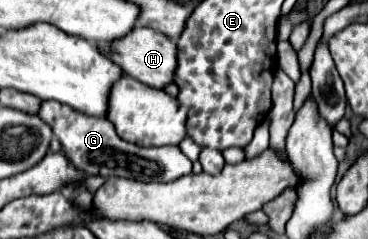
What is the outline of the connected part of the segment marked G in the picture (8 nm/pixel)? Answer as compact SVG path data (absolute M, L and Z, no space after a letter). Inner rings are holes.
M42 101L38 115L42 115L42 119L54 129L54 135L60 139L68 159L86 175L100 175L100 177L118 175L136 181L168 183L182 175L192 173L192 161L178 147L174 145L140 147L136 143L130 143L114 131L114 125L108 119L88 117L58 101Z

